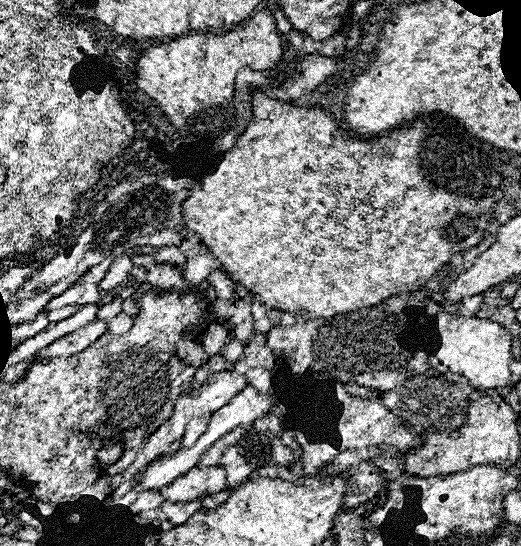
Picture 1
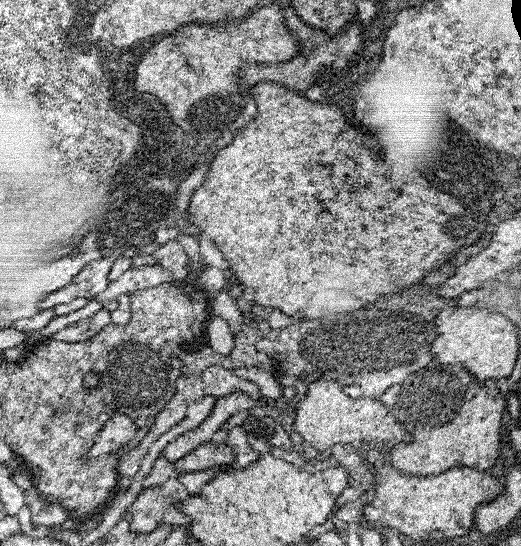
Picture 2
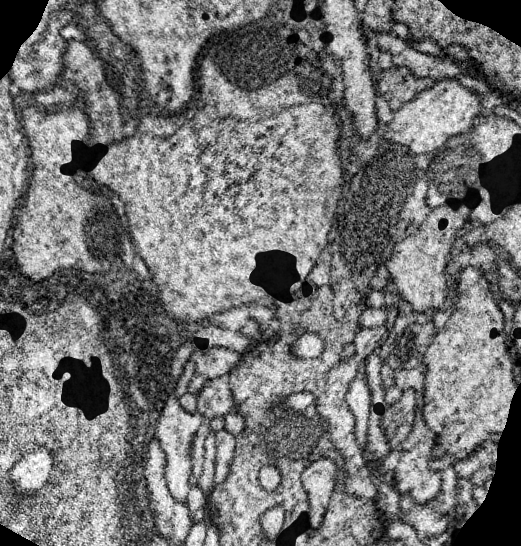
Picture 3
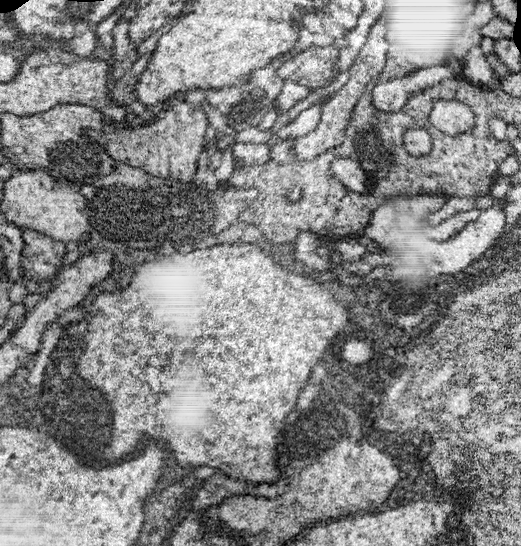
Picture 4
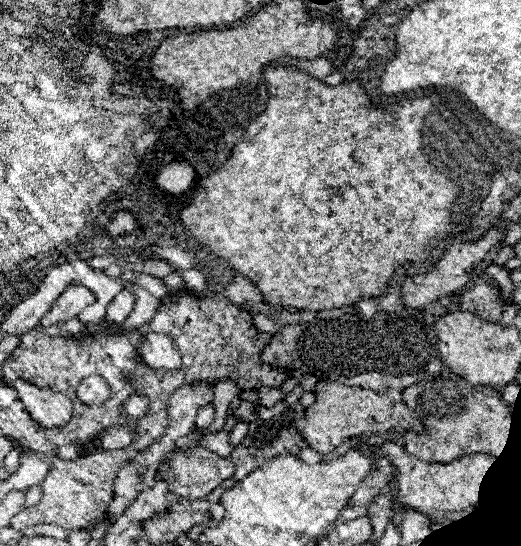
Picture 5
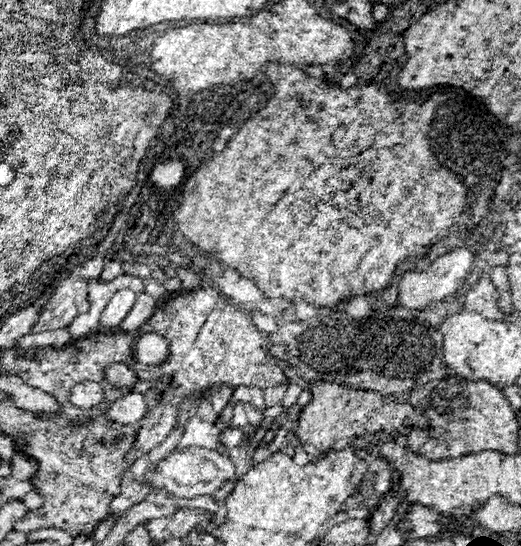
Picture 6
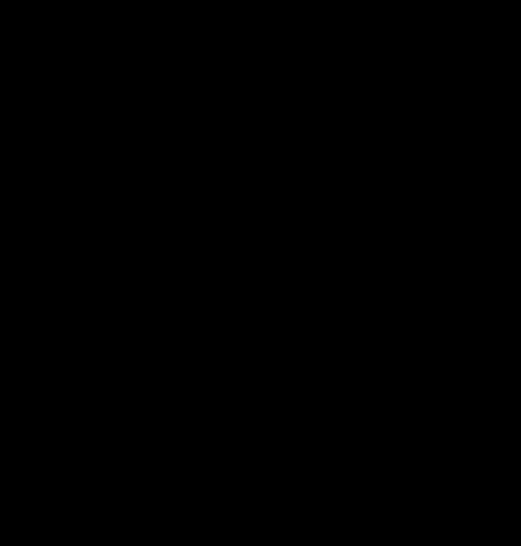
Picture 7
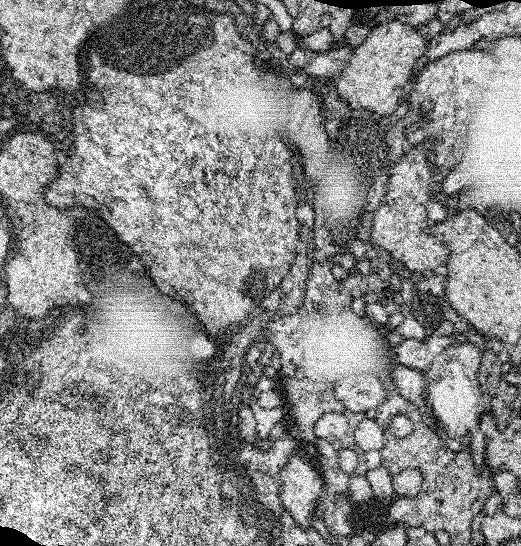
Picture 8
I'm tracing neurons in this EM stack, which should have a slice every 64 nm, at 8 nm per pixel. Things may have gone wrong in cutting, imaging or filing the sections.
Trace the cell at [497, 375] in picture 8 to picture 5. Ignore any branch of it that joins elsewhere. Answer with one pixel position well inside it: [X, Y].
[178, 521]

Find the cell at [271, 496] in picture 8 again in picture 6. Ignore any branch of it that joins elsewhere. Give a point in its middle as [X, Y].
[69, 299]

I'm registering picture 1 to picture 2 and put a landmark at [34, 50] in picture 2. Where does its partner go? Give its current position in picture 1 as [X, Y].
[29, 13]

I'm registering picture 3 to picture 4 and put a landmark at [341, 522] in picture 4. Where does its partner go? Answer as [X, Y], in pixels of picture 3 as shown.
[20, 198]

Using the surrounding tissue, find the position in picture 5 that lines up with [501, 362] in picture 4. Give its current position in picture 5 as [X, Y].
[33, 162]

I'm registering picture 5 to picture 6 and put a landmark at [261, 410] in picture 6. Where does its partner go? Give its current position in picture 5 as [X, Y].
[264, 410]

